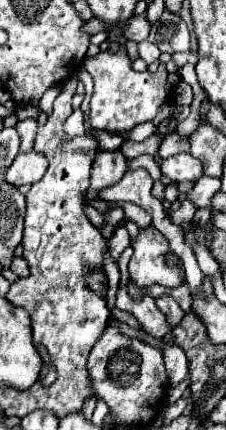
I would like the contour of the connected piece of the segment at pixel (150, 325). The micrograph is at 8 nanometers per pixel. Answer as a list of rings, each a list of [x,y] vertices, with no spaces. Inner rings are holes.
[[[121,289],[121,291],[117,293],[117,303],[115,303],[115,307],[127,309],[129,313],[133,313],[133,315],[137,317],[137,321],[141,323],[143,333],[147,333],[149,337],[163,339],[163,335],[171,329],[169,323],[165,321],[165,315],[157,309],[155,301],[153,301],[149,295],[147,295],[147,299],[133,303],[133,299],[129,299],[129,295],[127,295],[127,289]]]

